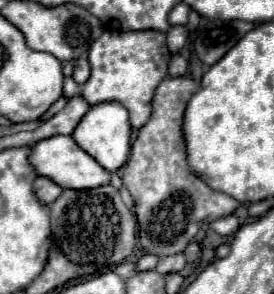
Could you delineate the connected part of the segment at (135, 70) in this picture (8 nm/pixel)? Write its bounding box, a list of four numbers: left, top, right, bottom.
[80,30,170,130]

